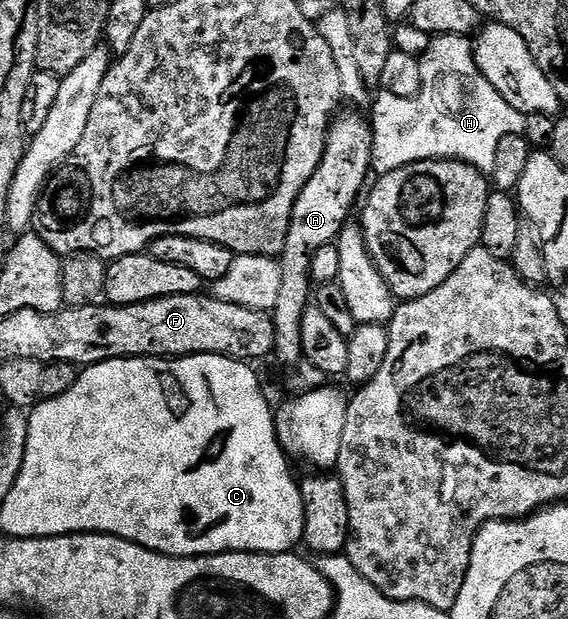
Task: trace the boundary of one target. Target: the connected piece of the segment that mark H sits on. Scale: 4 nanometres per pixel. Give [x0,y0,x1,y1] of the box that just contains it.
[369,35,527,176]

